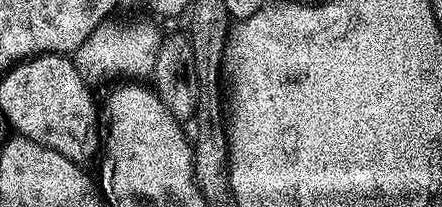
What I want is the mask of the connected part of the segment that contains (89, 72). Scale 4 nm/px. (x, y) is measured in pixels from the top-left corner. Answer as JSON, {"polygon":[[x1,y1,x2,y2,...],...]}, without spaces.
{"polygon":[[106,19,101,26,78,47,75,64,79,75,90,86,96,87,100,81,121,79,145,79,153,72,153,64,161,46,162,30,159,31,149,21,113,21]]}

